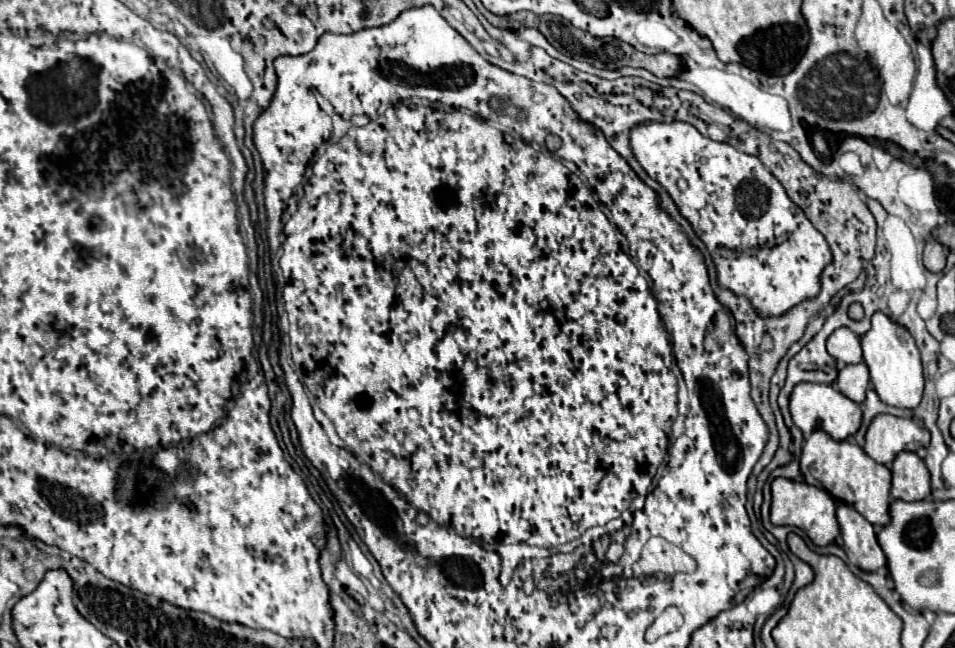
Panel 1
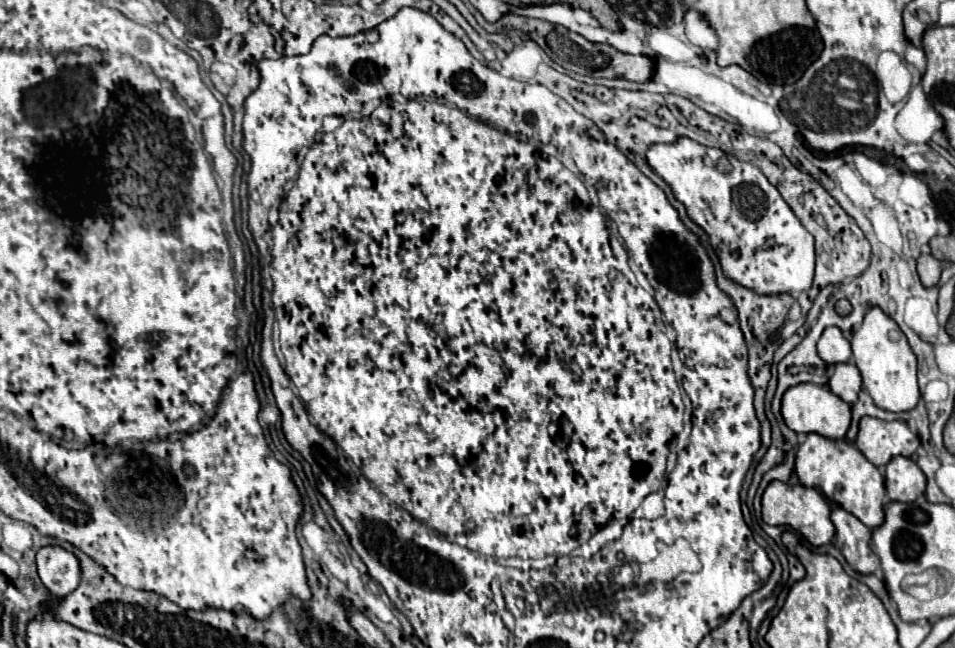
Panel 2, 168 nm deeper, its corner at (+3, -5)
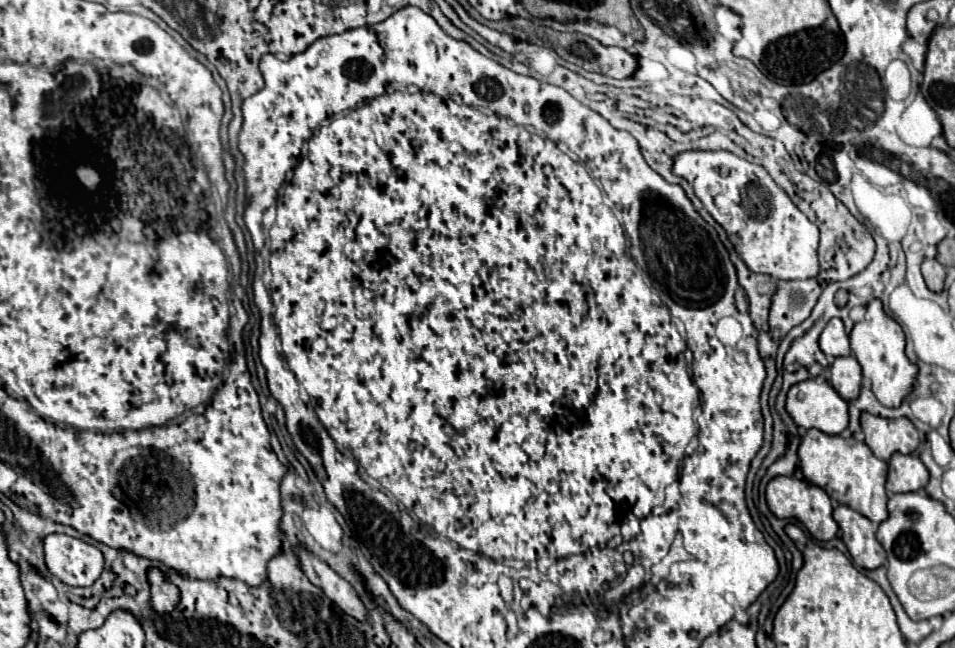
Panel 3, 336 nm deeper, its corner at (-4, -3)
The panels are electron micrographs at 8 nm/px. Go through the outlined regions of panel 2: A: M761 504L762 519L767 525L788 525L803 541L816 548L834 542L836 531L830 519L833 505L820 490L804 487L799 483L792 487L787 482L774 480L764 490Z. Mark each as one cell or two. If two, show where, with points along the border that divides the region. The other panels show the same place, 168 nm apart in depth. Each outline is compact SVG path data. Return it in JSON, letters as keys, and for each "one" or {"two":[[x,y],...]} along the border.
{"A":"one"}

